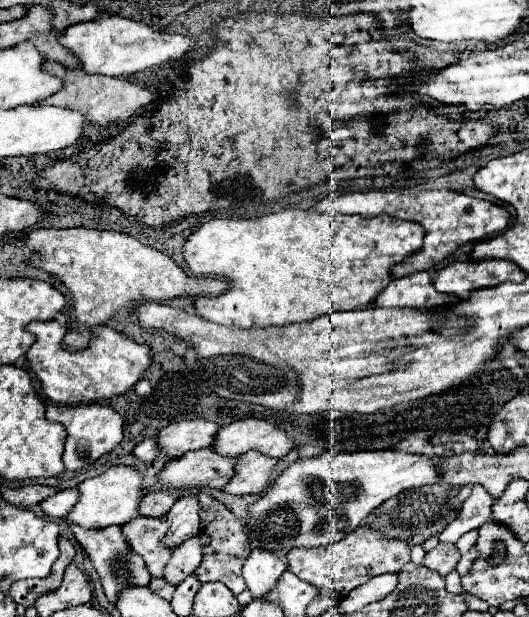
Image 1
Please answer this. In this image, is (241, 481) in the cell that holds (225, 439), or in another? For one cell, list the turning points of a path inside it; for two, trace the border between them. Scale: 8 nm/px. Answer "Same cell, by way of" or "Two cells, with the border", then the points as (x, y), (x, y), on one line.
Two cells, with the border (235, 457), (241, 456), (246, 452), (256, 451), (261, 452), (266, 456), (271, 456), (279, 459)

